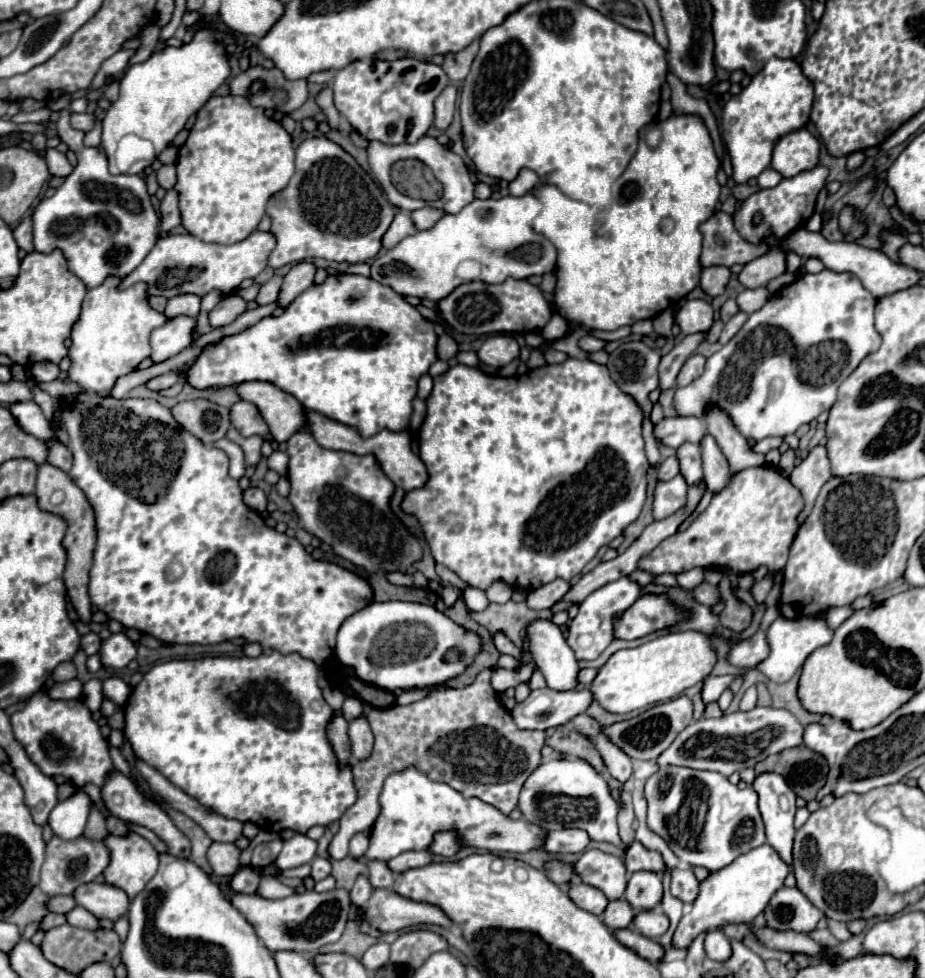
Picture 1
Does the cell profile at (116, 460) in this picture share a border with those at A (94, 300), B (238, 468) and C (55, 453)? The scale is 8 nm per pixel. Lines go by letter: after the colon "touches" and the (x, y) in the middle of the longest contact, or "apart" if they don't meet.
A: touches (96, 392)
B: touches (228, 461)
C: touches (72, 458)

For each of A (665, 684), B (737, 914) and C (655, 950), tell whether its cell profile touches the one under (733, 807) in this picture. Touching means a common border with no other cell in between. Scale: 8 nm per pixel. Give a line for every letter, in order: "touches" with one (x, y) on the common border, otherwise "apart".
A: apart
B: touches (737, 857)
C: apart

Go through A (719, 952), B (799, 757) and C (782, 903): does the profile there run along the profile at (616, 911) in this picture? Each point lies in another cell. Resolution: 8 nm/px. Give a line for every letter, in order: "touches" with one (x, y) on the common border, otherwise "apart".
A: apart
B: apart
C: apart

